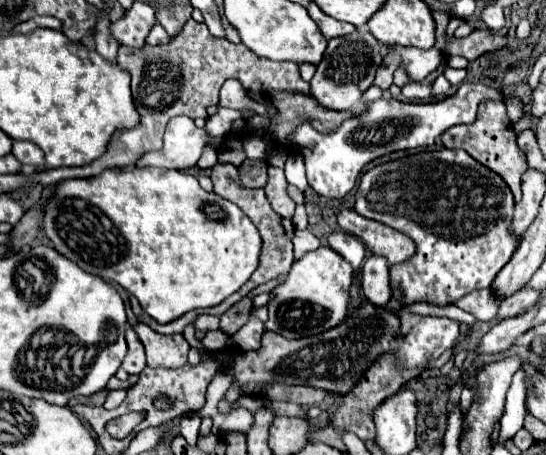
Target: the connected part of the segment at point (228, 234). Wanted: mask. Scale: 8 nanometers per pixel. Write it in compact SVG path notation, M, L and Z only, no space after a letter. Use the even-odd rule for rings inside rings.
M136 166L124 168L124 170L104 170L100 176L88 178L88 180L66 180L66 182L60 182L56 186L54 196L48 200L46 210L44 210L44 232L52 240L54 248L62 256L66 256L74 264L78 264L84 272L100 276L102 280L112 280L112 282L120 284L122 288L126 288L130 294L134 294L138 298L140 306L144 308L144 312L150 314L158 324L168 324L168 322L172 322L172 320L180 318L182 314L186 314L190 310L196 310L196 308L216 306L222 300L226 300L230 294L240 290L240 286L246 284L246 280L258 268L258 252L260 252L260 244L262 244L260 242L260 234L258 234L256 226L252 224L252 220L236 204L224 200L222 196L218 196L214 192L202 190L198 180L192 174L180 172L180 170L136 168Z

